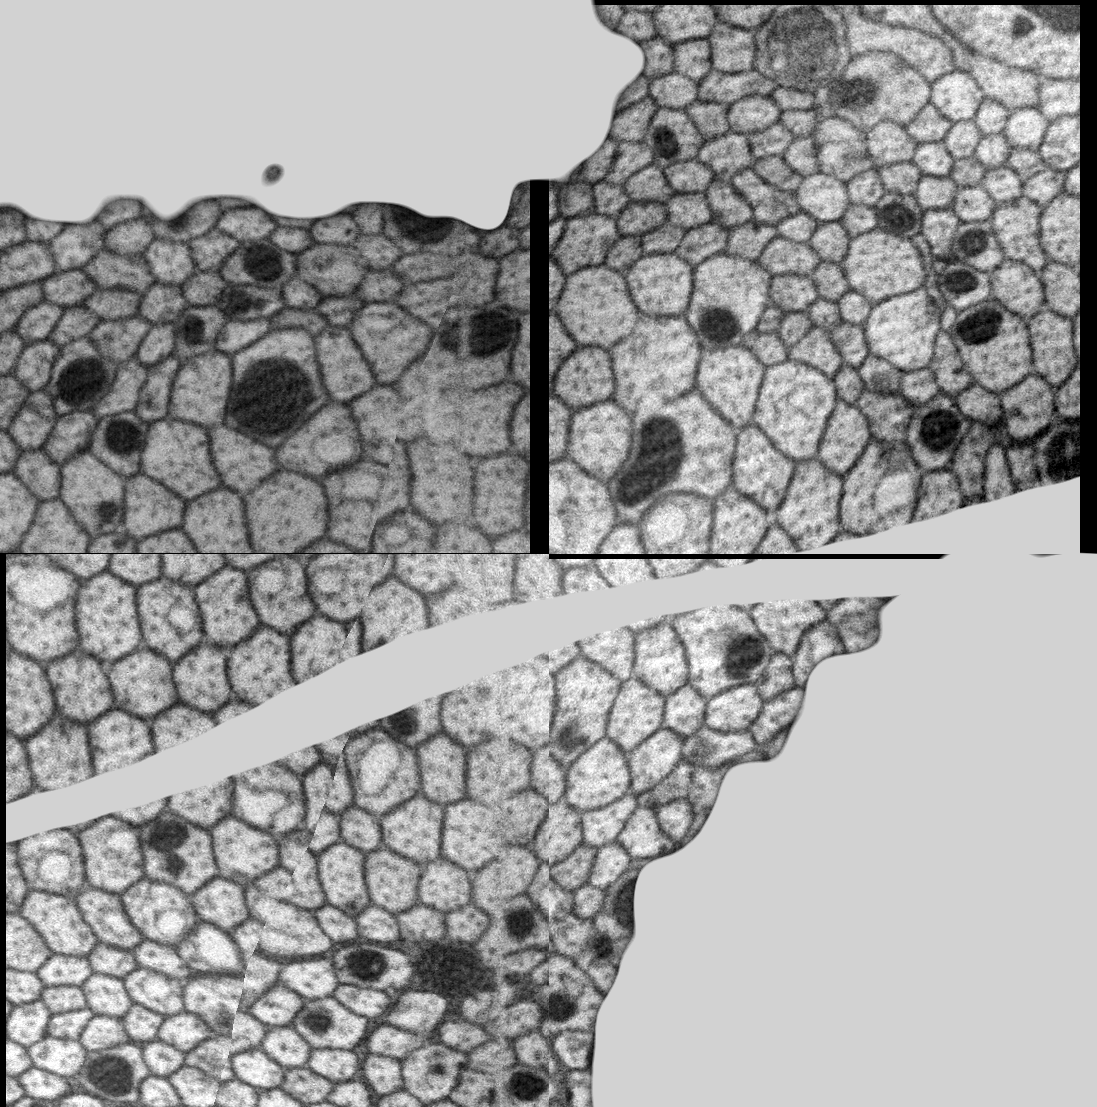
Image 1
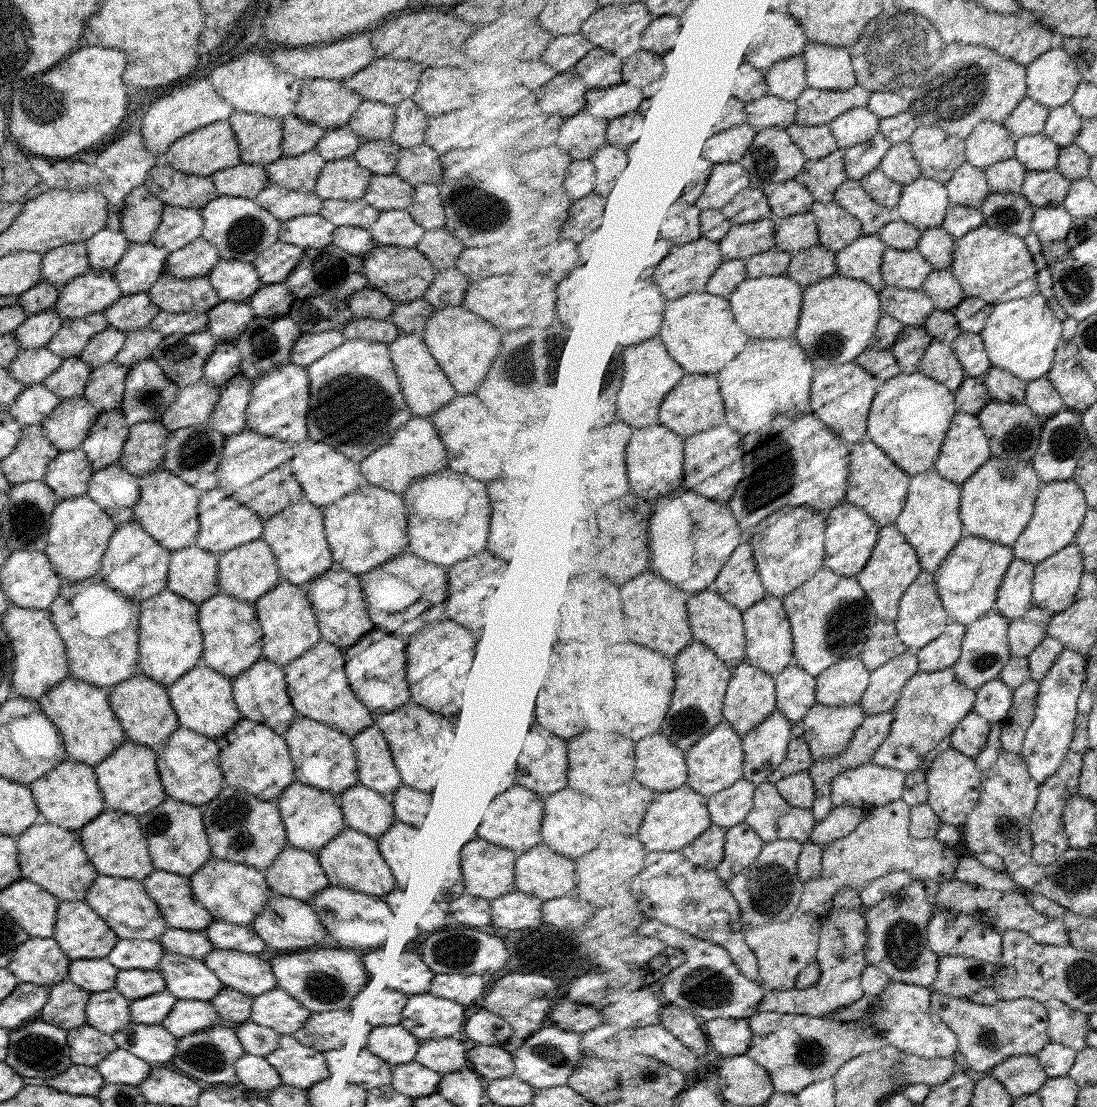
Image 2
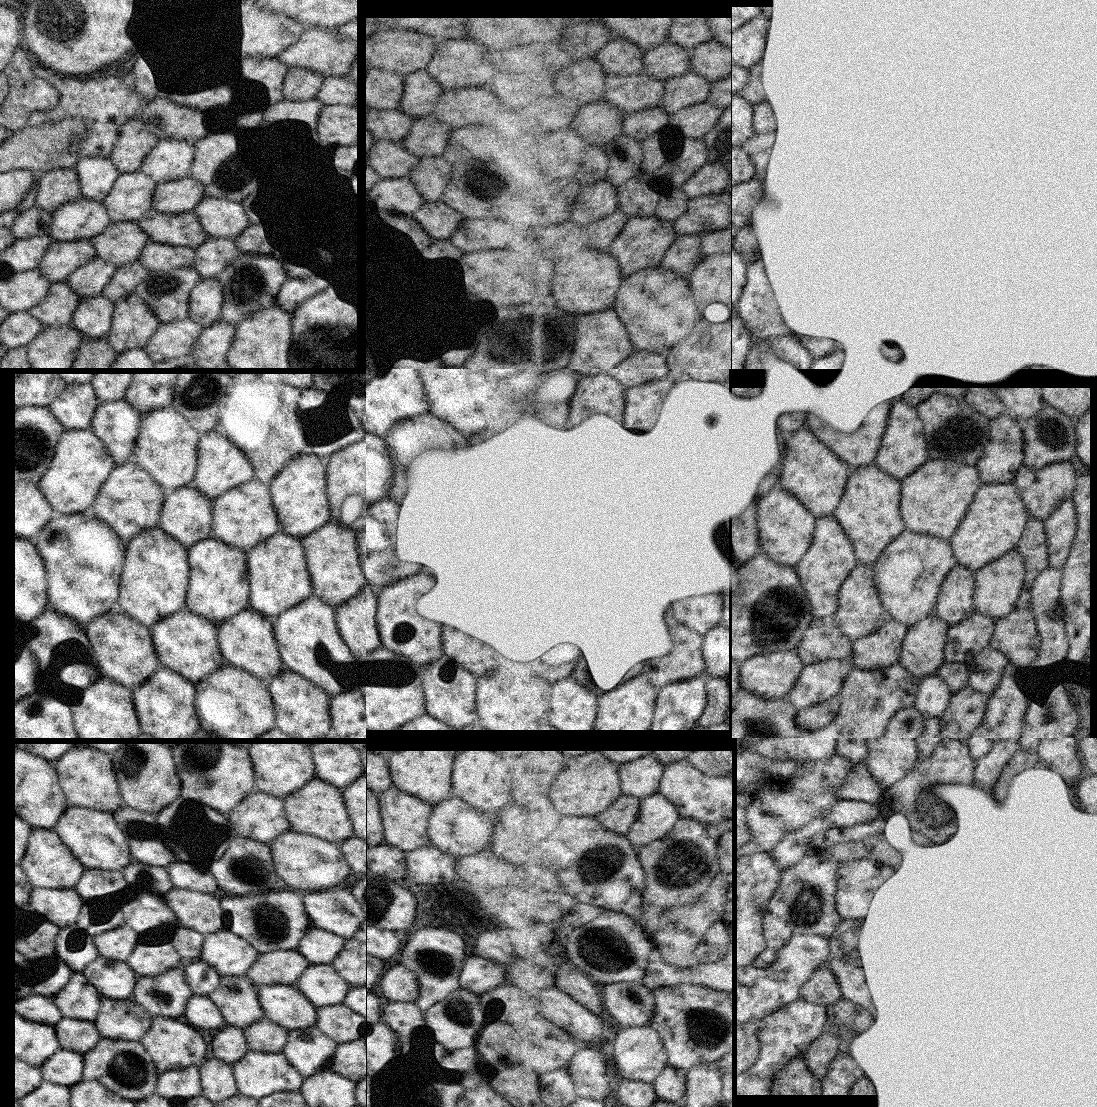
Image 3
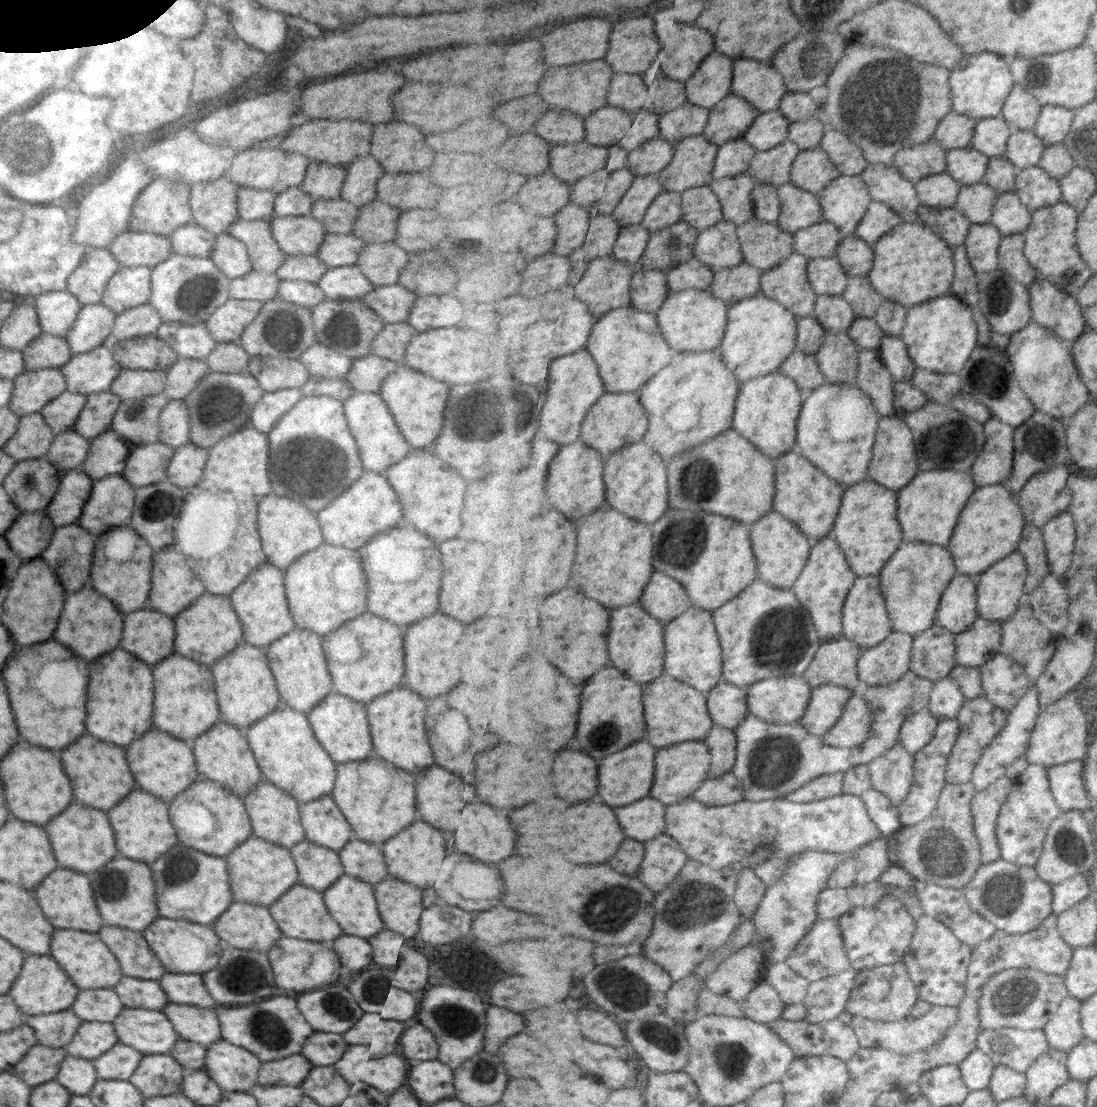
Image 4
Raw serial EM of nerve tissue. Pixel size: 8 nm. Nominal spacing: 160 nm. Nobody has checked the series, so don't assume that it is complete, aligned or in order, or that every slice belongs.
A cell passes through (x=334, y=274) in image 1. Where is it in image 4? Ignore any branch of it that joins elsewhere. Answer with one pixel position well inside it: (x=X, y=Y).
(x=346, y=326)

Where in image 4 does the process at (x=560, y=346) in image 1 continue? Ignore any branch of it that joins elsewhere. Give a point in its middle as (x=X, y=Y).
(x=577, y=383)

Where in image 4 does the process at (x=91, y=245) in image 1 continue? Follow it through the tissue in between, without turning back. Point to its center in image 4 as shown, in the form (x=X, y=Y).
(x=94, y=322)

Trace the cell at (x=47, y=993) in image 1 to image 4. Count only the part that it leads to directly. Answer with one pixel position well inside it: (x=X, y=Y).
(x=92, y=1039)

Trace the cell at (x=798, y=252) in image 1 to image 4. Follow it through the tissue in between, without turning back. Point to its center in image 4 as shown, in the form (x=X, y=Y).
(x=828, y=277)

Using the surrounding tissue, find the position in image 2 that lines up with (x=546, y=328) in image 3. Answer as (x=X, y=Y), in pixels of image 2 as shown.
(x=547, y=353)

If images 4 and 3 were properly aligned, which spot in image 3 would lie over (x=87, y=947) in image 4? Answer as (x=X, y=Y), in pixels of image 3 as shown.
(x=91, y=829)

